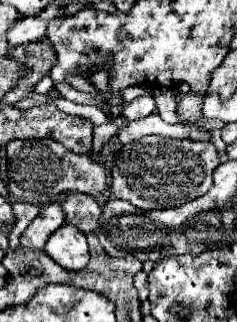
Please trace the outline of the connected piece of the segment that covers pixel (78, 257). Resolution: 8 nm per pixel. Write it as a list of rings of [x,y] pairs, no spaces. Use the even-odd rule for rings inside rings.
[[[63,225],[59,227],[51,239],[45,245],[45,253],[55,259],[63,269],[67,271],[79,271],[87,265],[89,259],[89,247],[85,235],[73,227],[73,225]]]

